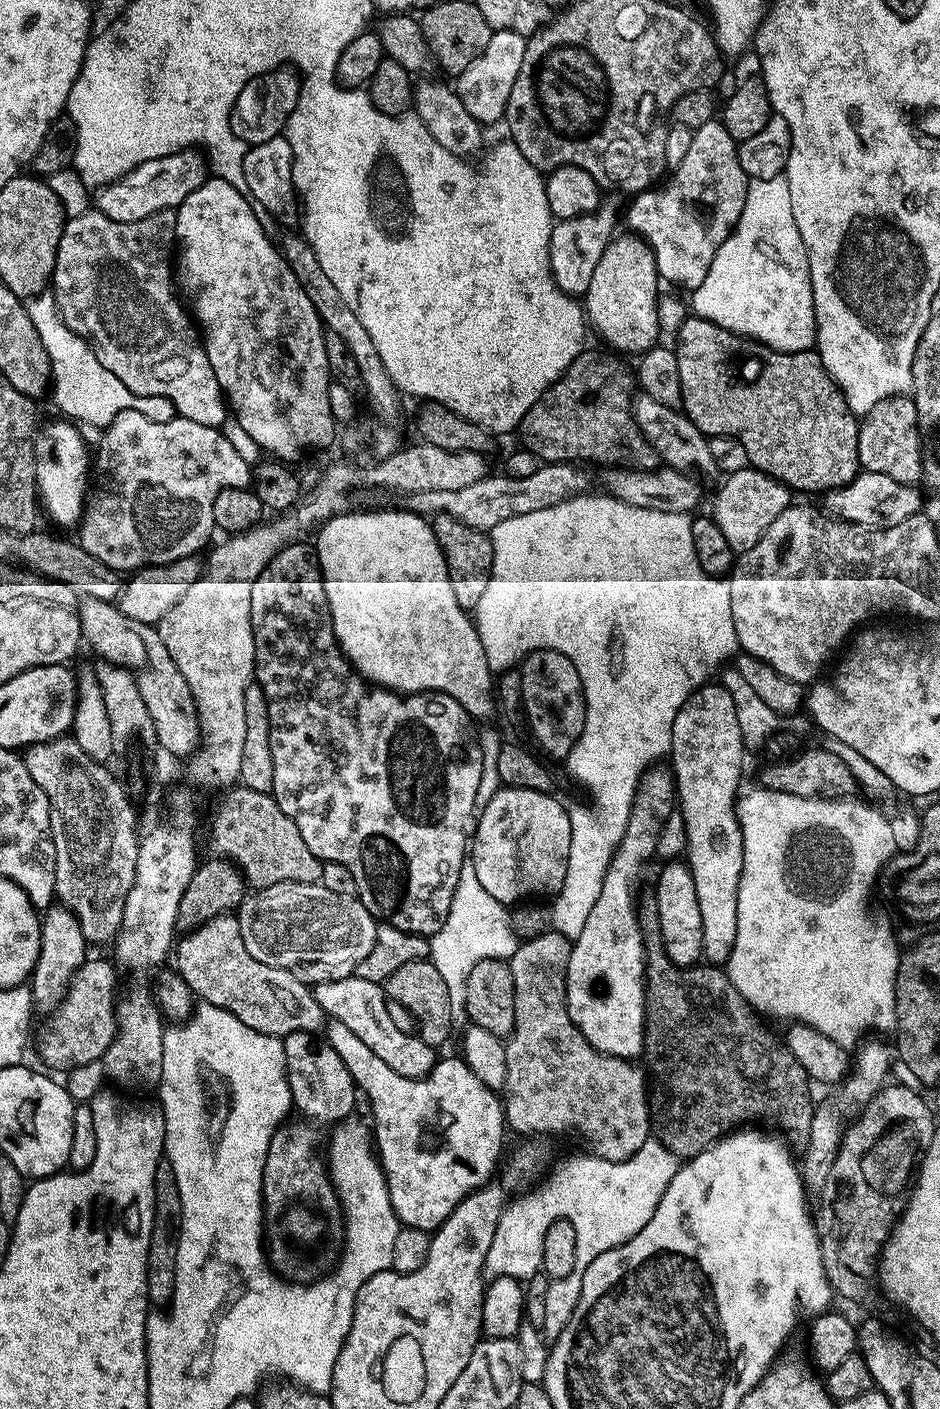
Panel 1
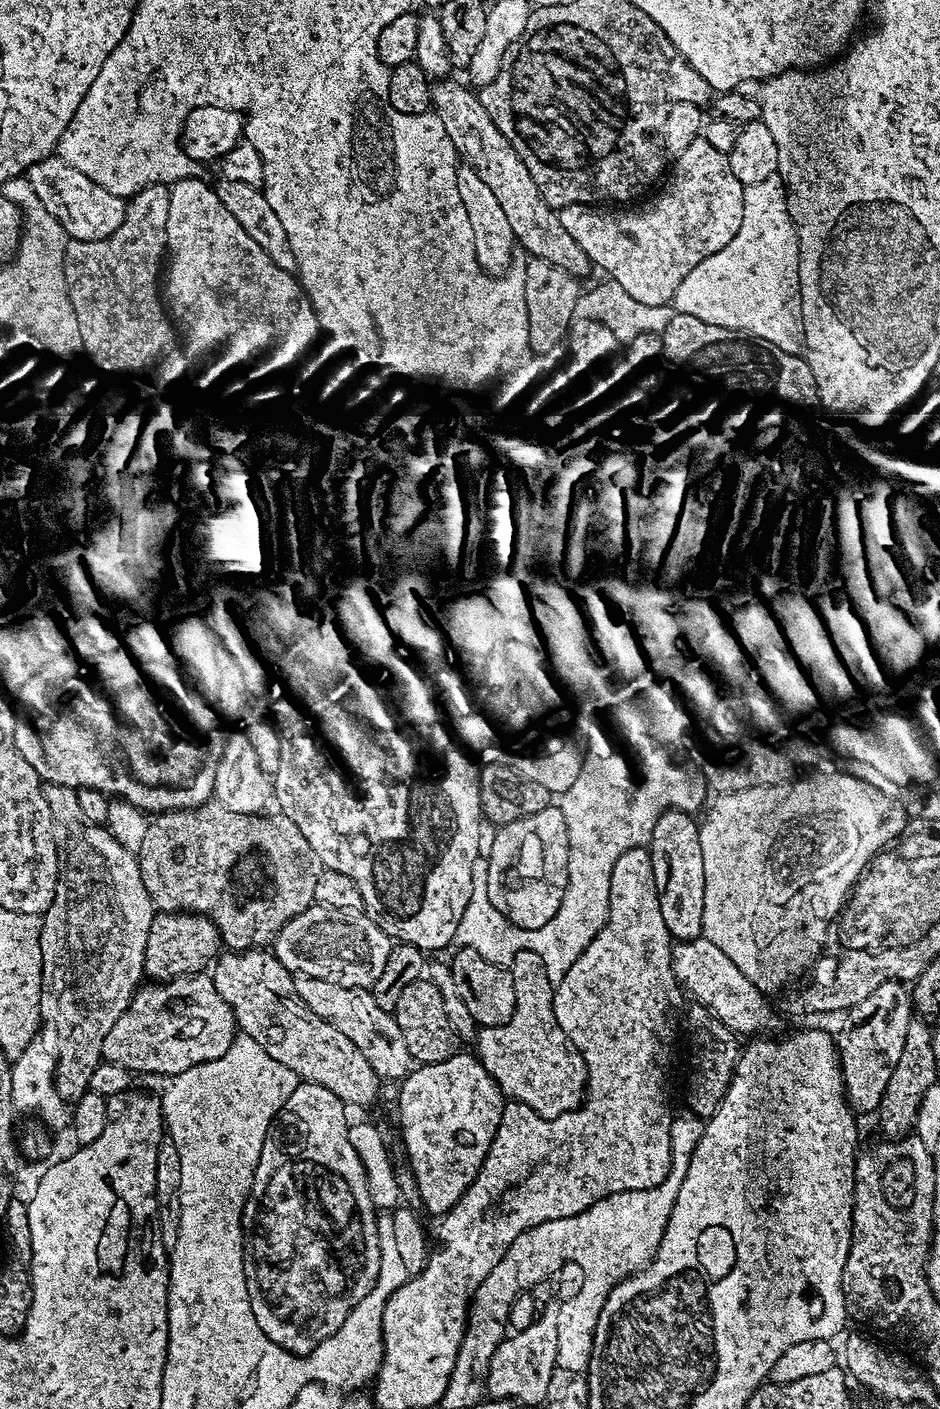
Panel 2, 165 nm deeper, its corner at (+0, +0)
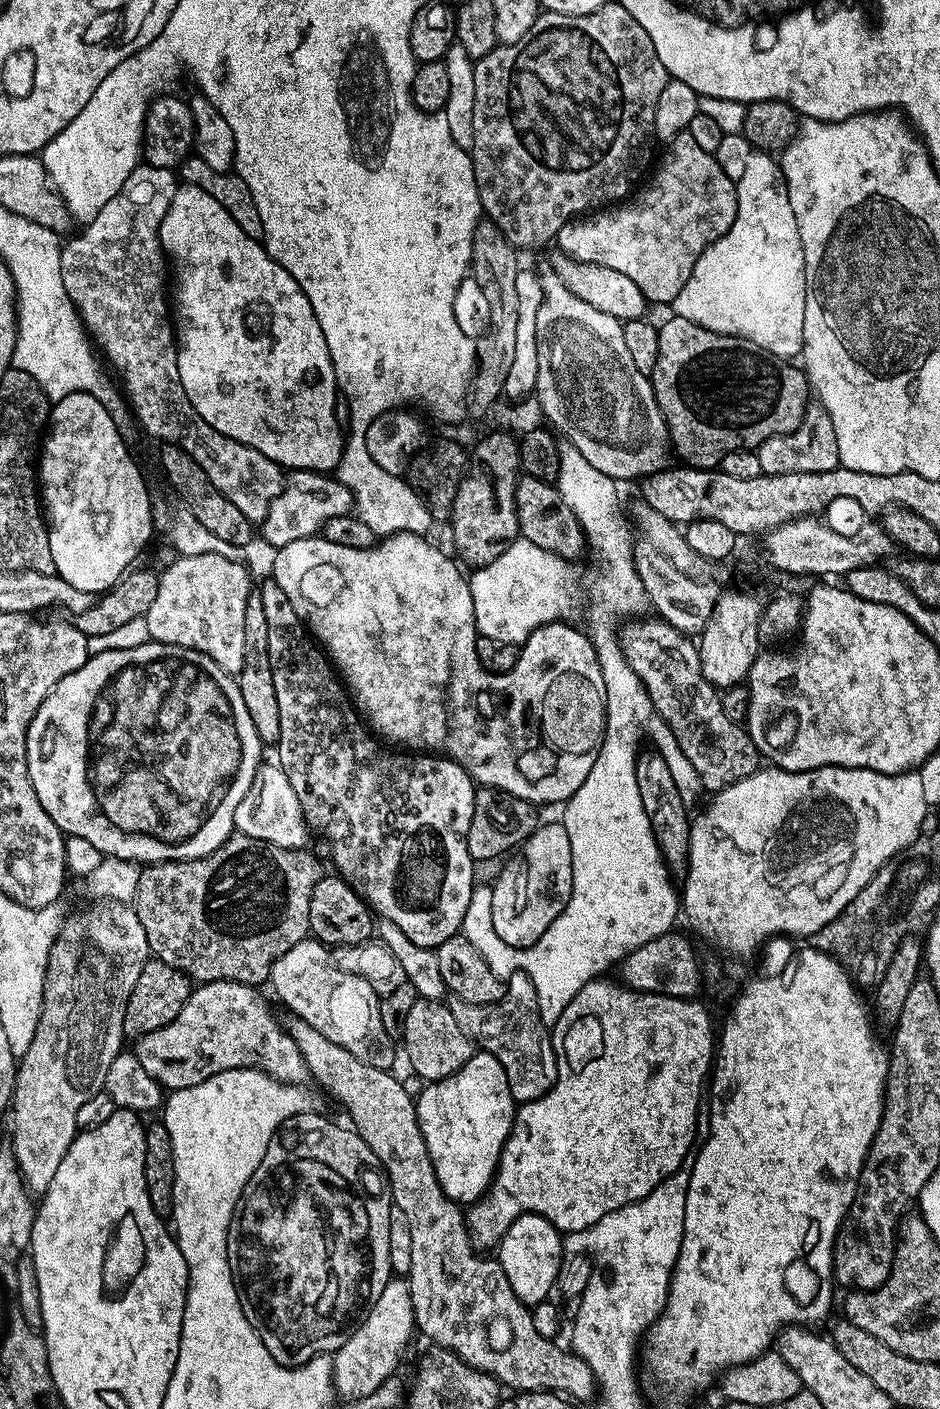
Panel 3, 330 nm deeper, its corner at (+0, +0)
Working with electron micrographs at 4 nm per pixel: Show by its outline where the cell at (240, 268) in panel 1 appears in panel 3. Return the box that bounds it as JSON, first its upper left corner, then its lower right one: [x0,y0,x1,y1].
[160,184,346,474]

